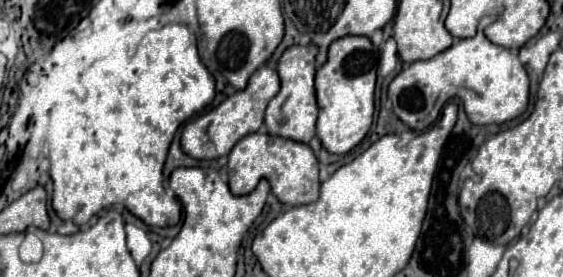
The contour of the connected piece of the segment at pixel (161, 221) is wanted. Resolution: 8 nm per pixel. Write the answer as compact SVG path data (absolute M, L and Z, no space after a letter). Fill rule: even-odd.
M169 23L165 25L163 29L157 29L157 31L149 31L141 43L137 45L135 53L129 55L129 53L113 53L97 63L93 63L81 77L81 83L83 87L87 89L87 97L85 99L77 99L75 95L69 95L63 103L59 103L53 111L51 111L51 127L49 127L49 161L51 161L51 179L53 179L53 209L55 213L63 219L63 221L73 221L77 225L83 225L87 223L93 215L97 215L101 209L113 205L113 203L121 203L125 205L135 217L139 217L145 225L151 225L151 227L169 227L169 225L177 225L179 219L181 219L181 207L179 203L165 195L165 185L163 185L163 168L169 151L169 145L171 145L171 139L175 135L175 131L179 129L181 123L185 123L187 119L192 118L193 115L202 112L210 106L213 97L215 97L215 81L211 77L211 73L207 71L207 67L201 63L199 59L199 53L197 53L197 41L195 41L195 35L185 27L185 25L179 25L179 23Z

